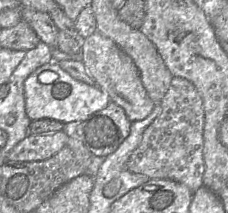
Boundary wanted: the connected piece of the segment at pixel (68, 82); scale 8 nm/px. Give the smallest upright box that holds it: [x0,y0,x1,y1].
[24,62,111,127]

